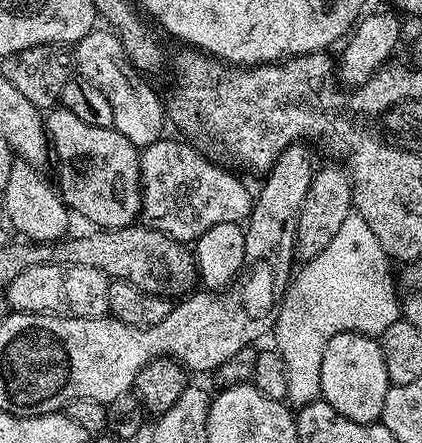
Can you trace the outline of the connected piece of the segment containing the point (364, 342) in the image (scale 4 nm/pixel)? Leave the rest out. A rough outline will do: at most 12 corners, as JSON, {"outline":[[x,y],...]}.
{"outline":[[335,334],[323,353],[323,401],[379,421],[390,383],[377,339]]}

